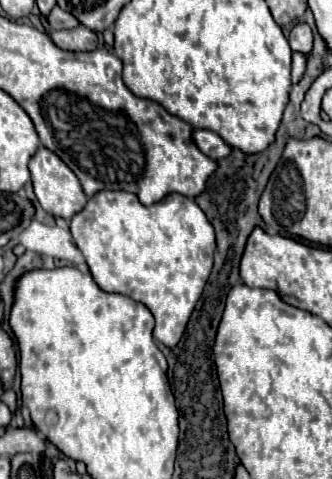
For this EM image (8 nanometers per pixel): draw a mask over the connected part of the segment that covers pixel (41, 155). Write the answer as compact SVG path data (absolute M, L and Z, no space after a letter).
M39 148L35 152L35 156L29 162L29 170L31 170L31 180L33 180L33 188L35 188L35 196L41 204L41 208L51 214L51 216L61 216L65 220L71 220L79 210L83 210L83 206L87 204L87 196L77 180L77 176L69 170L69 166L55 156L51 150L47 148Z

